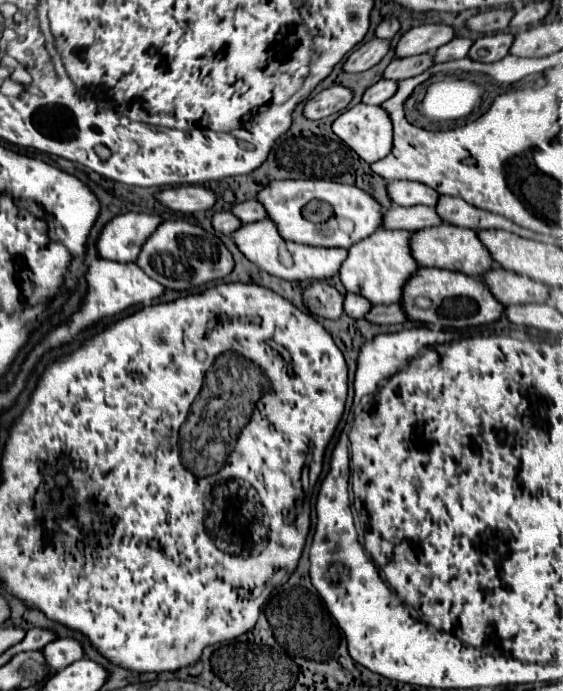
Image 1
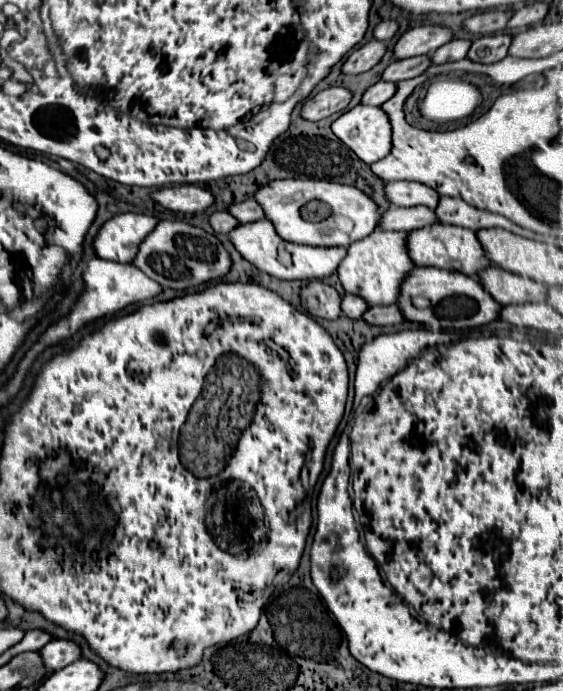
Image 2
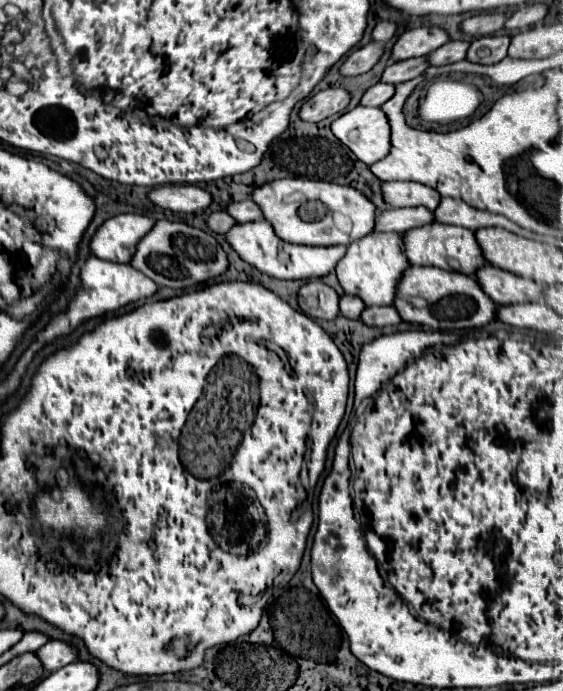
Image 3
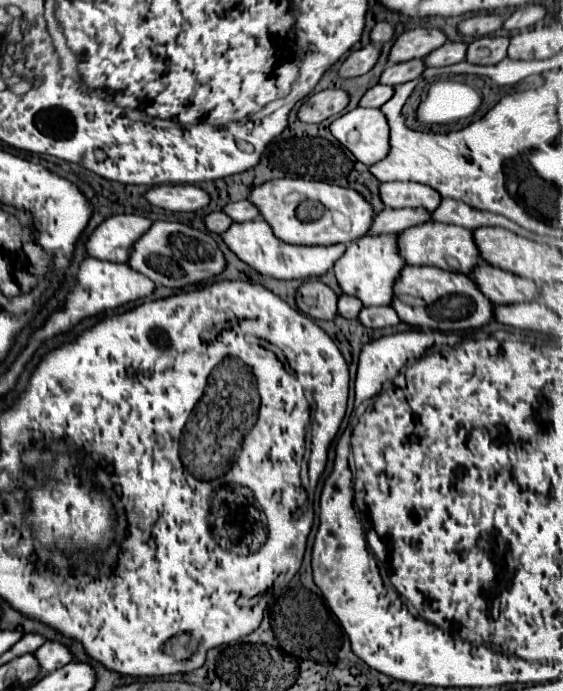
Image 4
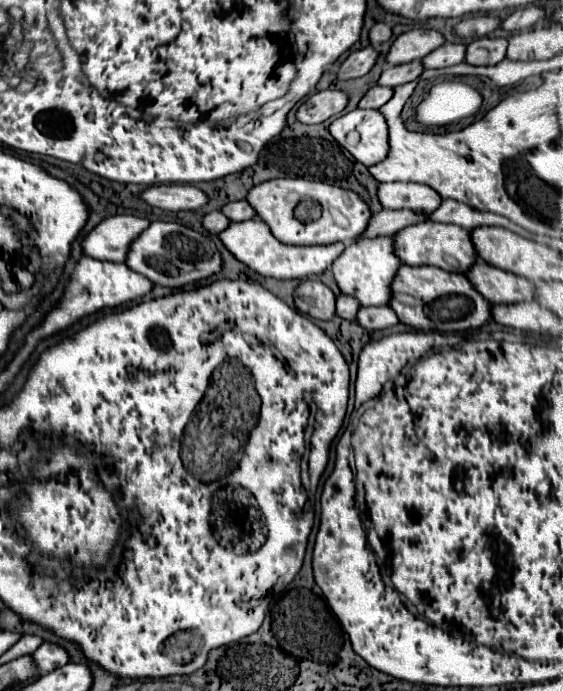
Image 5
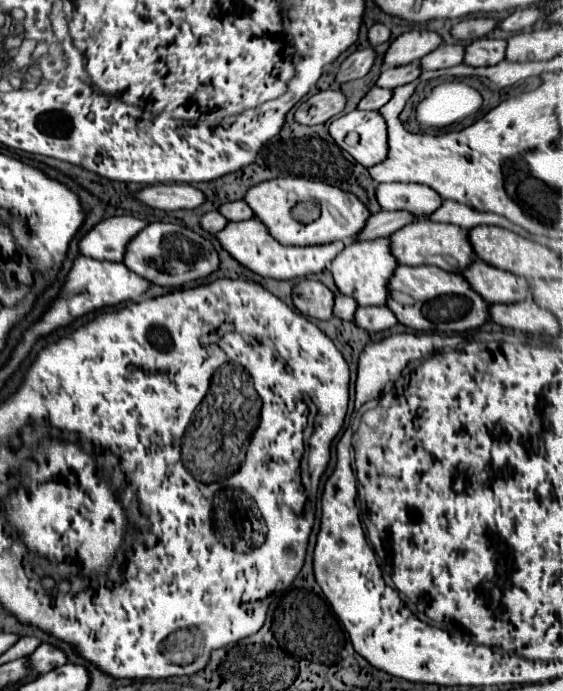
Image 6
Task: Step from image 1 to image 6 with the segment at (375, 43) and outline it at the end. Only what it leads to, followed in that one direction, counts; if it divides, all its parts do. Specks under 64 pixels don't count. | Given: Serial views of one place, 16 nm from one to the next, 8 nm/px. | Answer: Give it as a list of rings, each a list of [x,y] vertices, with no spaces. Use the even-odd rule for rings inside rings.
[[[366,48],[366,50],[358,50],[354,54],[350,54],[338,68],[336,72],[336,82],[344,84],[350,80],[358,80],[362,76],[366,76],[374,64],[374,50]]]

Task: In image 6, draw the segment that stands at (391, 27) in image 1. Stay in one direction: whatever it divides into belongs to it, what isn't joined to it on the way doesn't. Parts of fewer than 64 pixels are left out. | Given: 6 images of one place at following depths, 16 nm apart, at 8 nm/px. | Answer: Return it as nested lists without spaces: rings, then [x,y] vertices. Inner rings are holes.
[[[374,24],[368,30],[368,42],[370,42],[370,46],[378,46],[378,44],[384,44],[388,40],[390,40],[390,30],[384,24]]]

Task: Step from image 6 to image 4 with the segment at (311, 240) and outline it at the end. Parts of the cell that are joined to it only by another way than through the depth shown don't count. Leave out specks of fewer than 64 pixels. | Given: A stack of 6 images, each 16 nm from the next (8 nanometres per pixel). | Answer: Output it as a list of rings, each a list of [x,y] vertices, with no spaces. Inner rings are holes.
[[[299,176],[292,178],[280,178],[264,182],[250,190],[248,200],[256,206],[260,216],[270,224],[272,232],[278,240],[286,244],[306,244],[306,246],[328,246],[328,244],[348,244],[356,238],[362,238],[364,232],[368,232],[368,224],[372,222],[372,206],[350,188],[342,188],[336,184],[316,182],[316,180],[304,180]],[[304,200],[318,200],[324,206],[324,214],[316,222],[300,222],[296,218],[296,206]]]

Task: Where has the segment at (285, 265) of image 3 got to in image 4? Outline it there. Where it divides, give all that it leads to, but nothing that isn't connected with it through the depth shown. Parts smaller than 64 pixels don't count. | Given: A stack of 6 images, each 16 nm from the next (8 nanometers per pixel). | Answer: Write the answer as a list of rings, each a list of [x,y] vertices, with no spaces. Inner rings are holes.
[[[250,220],[232,224],[226,232],[222,232],[224,244],[250,268],[260,272],[262,276],[278,278],[278,280],[304,280],[310,276],[320,276],[332,268],[332,264],[342,256],[344,244],[332,244],[332,246],[292,246],[276,240],[276,236],[266,230],[264,220]]]

